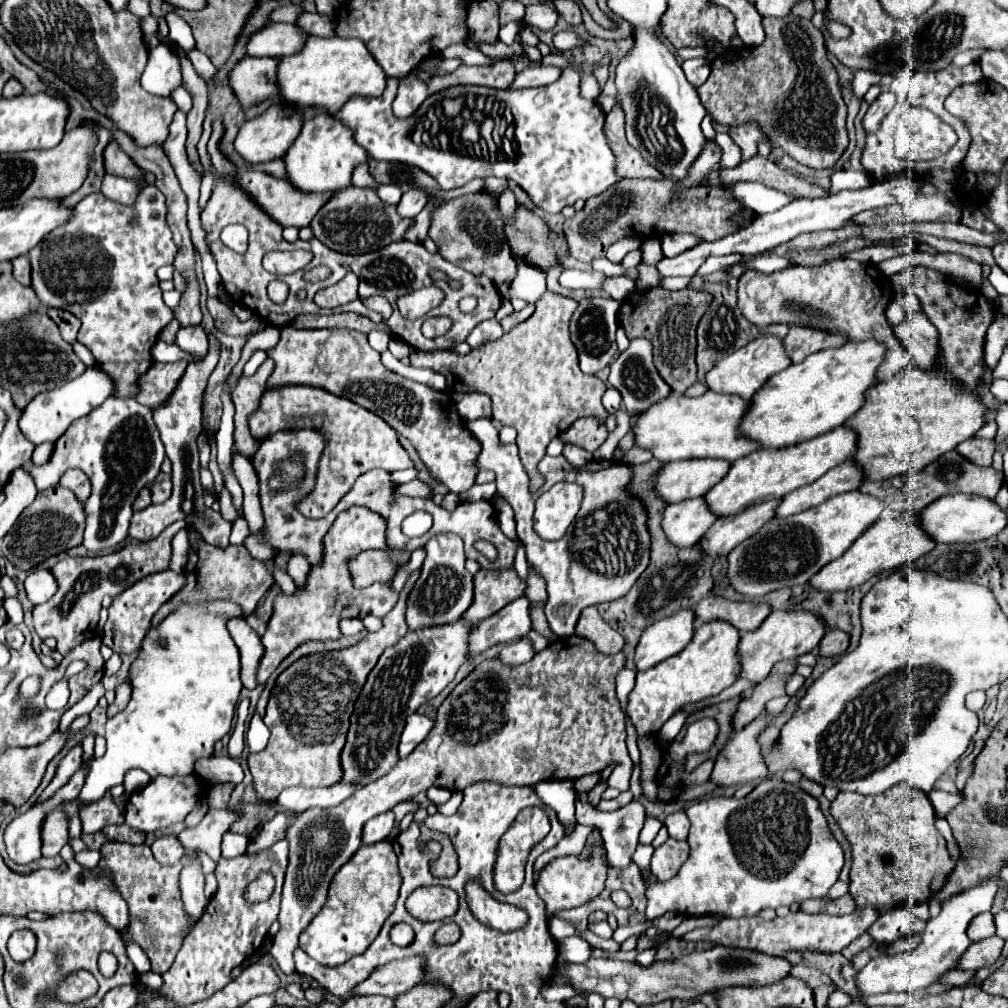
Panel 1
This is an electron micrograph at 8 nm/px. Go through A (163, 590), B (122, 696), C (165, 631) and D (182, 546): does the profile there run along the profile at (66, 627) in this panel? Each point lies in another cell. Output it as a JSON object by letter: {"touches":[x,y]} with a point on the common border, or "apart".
{"A":{"touches":[139,580]},"B":"apart","C":"apart","D":{"touches":[171,545]}}

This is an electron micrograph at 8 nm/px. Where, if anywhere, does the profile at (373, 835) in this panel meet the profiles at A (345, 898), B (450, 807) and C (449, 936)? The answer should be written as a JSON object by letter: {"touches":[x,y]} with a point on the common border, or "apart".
{"A":{"touches":[374,843]},"B":"apart","C":"apart"}

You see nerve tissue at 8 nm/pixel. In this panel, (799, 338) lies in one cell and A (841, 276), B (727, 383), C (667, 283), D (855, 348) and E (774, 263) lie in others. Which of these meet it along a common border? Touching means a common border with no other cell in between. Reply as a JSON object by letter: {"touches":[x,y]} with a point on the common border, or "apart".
{"A":{"touches":[821,329]},"B":{"touches":[786,351]},"C":"apart","D":{"touches":[819,350]},"E":"apart"}

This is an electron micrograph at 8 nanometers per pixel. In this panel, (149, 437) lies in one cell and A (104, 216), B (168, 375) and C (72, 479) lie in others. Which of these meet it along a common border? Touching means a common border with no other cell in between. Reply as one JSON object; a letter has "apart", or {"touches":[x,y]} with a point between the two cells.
{"A":{"touches":[122,397]},"B":{"touches":[143,405]},"C":{"touches":[87,477]}}

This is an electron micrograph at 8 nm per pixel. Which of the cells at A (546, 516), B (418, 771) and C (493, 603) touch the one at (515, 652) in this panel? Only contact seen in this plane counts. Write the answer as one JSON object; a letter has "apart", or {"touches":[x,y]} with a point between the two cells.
{"A":"apart","B":{"touches":[513,664]},"C":"apart"}

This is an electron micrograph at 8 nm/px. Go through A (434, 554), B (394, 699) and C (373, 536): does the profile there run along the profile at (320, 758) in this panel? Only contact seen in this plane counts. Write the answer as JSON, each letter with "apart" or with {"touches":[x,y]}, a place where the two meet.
{"A":{"touches":[407,600]},"B":{"touches":[357,698]},"C":{"touches":[392,607]}}

